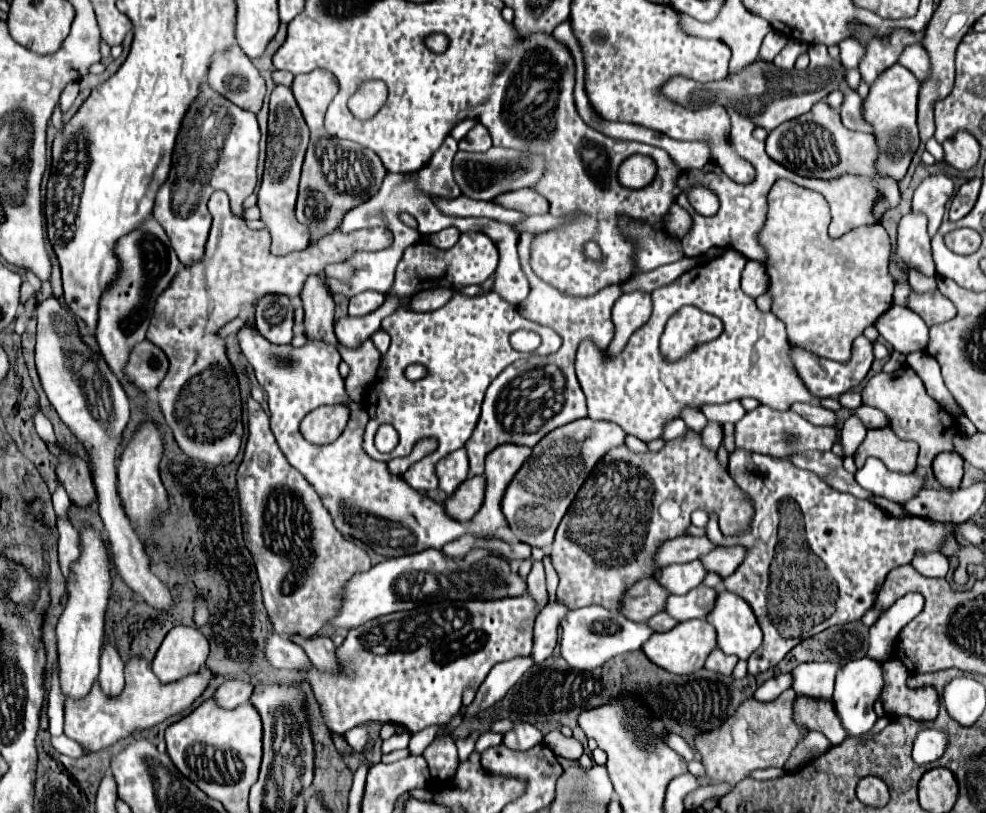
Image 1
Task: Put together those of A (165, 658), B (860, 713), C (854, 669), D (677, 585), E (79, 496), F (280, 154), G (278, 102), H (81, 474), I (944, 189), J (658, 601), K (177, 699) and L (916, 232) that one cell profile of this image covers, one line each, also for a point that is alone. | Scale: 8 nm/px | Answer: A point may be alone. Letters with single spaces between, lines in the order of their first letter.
A
B C
D
E H
F G
I
J
K
L

